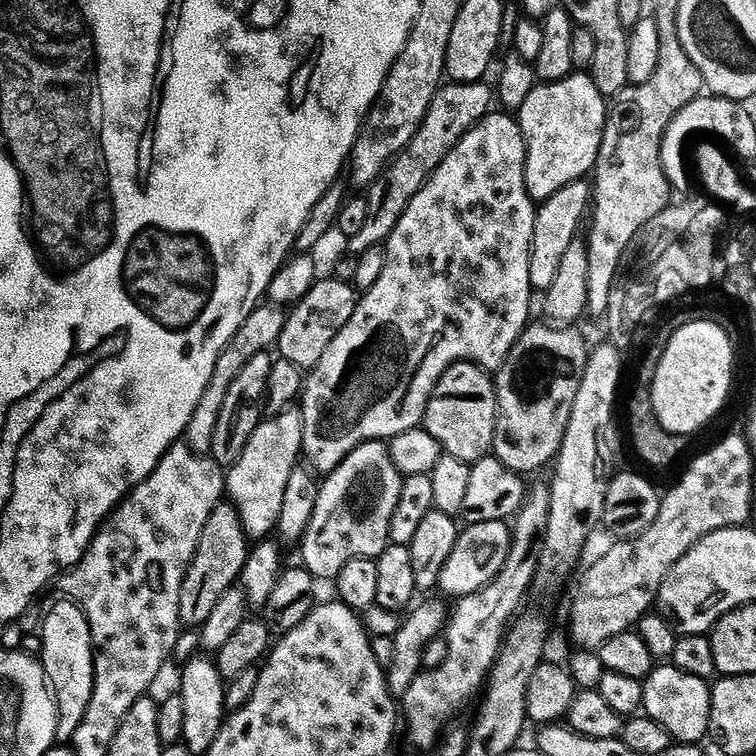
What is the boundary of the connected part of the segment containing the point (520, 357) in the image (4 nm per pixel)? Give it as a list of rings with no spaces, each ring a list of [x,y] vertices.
[[[536,322],[529,323],[528,327],[524,329],[523,334],[518,338],[518,342],[510,350],[508,361],[501,366],[495,373],[494,383],[496,386],[496,406],[498,409],[498,419],[496,422],[496,440],[492,444],[492,452],[497,460],[502,462],[502,466],[509,468],[511,472],[518,472],[521,474],[529,474],[528,472],[536,472],[539,468],[544,468],[553,463],[556,455],[560,452],[562,442],[566,438],[566,430],[570,426],[570,414],[574,410],[574,398],[578,398],[578,390],[582,386],[582,378],[584,371],[588,365],[588,353],[590,351],[590,344],[584,341],[584,336],[572,326],[553,326],[551,323],[543,322],[544,324],[536,324]]]

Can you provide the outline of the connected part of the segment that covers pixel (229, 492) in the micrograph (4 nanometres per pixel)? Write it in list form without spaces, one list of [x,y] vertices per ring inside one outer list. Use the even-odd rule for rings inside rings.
[[[293,406],[277,416],[261,419],[260,425],[250,434],[246,450],[234,467],[226,472],[226,496],[238,510],[245,532],[253,541],[271,537],[277,531],[282,514],[282,498],[286,498],[286,486],[290,474],[301,463],[304,450],[304,414]]]

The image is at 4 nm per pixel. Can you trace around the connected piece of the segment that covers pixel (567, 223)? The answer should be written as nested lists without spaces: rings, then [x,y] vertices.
[[[583,179],[562,186],[558,194],[554,194],[537,207],[532,253],[530,254],[530,282],[533,289],[546,290],[554,283],[554,278],[558,274],[558,265],[562,262],[562,257],[566,255],[570,242],[578,239],[579,232],[576,231],[579,230],[583,220],[585,223],[586,213],[593,200],[593,185],[587,179]]]

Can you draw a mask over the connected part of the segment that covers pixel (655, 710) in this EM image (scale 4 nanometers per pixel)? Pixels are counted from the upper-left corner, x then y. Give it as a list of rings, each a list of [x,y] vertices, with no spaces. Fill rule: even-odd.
[[[657,666],[653,668],[648,679],[644,681],[644,707],[643,715],[654,718],[658,726],[667,730],[677,745],[701,743],[703,736],[709,735],[710,706],[712,705],[712,689],[709,681],[694,678],[694,674],[686,674],[681,668],[675,666]]]

